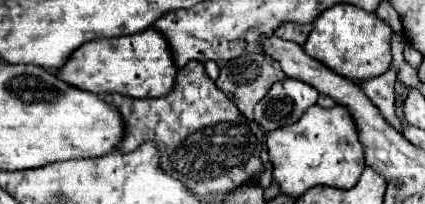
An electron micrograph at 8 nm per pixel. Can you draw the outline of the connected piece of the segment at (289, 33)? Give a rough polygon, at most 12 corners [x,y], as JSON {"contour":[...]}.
{"contour":[[313,24],[277,26],[275,36],[305,44]]}

